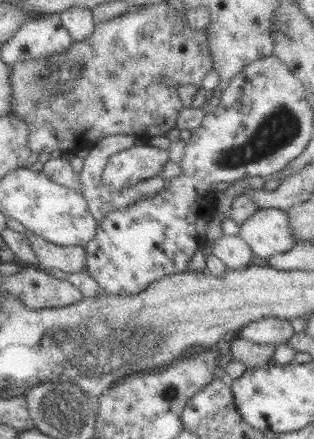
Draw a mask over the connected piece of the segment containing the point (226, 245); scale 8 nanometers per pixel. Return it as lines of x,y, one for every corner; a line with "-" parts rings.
222,235
215,238
209,245
211,254
228,269
240,270
251,264
253,252
239,236

